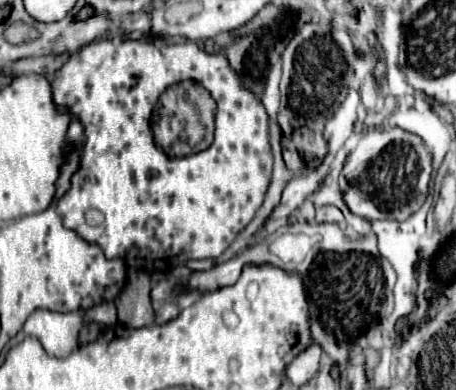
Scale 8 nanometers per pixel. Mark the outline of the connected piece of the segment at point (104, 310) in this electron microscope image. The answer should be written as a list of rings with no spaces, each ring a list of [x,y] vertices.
[[[103,301],[101,305],[95,305],[84,314],[86,323],[96,322],[103,325],[115,325],[117,323],[117,309],[113,301]]]

